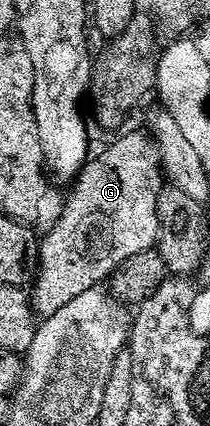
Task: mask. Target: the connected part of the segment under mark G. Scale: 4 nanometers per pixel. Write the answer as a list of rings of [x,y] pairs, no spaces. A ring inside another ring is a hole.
[[[127,131],[117,134],[109,147],[102,148],[97,155],[95,152],[84,164],[71,184],[73,195],[65,201],[52,228],[40,239],[40,262],[30,283],[30,302],[37,316],[58,313],[58,309],[62,309],[66,301],[74,301],[78,293],[103,284],[126,257],[134,257],[134,253],[150,251],[157,246],[160,233],[158,197],[166,183],[159,149],[151,134]]]

